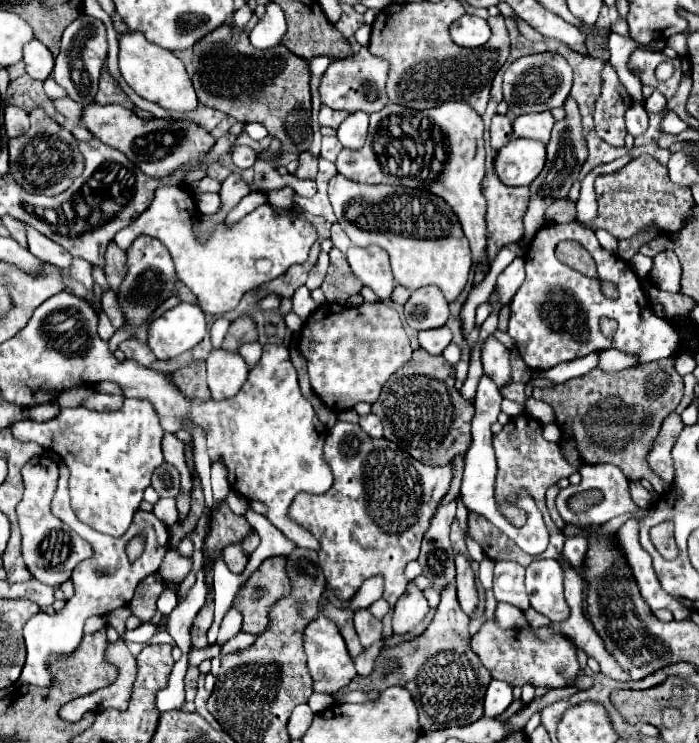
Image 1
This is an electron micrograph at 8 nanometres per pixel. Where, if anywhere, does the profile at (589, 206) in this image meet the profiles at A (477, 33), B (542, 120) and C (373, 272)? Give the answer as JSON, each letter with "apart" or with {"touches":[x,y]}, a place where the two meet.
{"A":"apart","B":"apart","C":"apart"}

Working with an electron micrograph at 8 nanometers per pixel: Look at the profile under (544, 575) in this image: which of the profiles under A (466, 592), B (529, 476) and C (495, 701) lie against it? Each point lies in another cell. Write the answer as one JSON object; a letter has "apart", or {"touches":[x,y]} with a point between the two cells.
{"A":"apart","B":{"touches":[548,557]},"C":"apart"}

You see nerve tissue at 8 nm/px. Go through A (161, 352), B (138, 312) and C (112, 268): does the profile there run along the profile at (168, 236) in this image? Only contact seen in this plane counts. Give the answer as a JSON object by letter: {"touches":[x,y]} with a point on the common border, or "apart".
{"A":{"touches":[201,308]},"B":{"touches":[165,249]},"C":{"touches":[118,245]}}

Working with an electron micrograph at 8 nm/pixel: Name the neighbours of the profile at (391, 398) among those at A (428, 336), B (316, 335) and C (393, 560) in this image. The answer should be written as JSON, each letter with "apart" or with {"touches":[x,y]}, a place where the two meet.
{"A":{"touches":[429,352]},"B":{"touches":[390,377]},"C":{"touches":[413,456]}}

